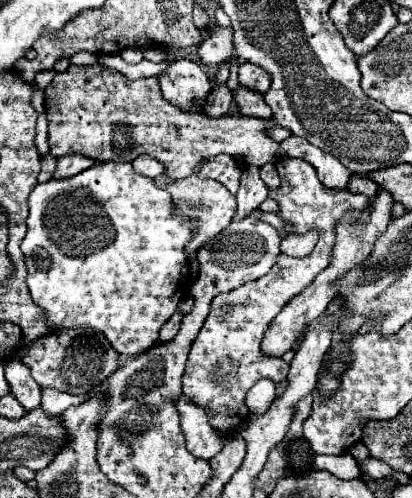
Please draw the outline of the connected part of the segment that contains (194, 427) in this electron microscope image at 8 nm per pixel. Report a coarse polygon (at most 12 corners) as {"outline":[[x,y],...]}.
{"outline":[[176,400],[186,450],[206,460],[222,450],[222,434],[212,430],[204,410]]}

